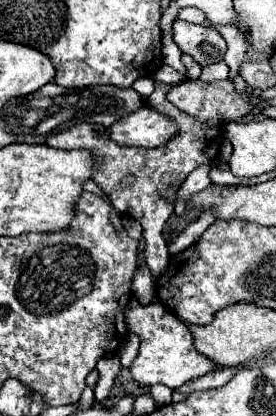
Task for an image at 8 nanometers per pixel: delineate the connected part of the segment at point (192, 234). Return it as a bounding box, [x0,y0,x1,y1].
[168,211,216,256]

